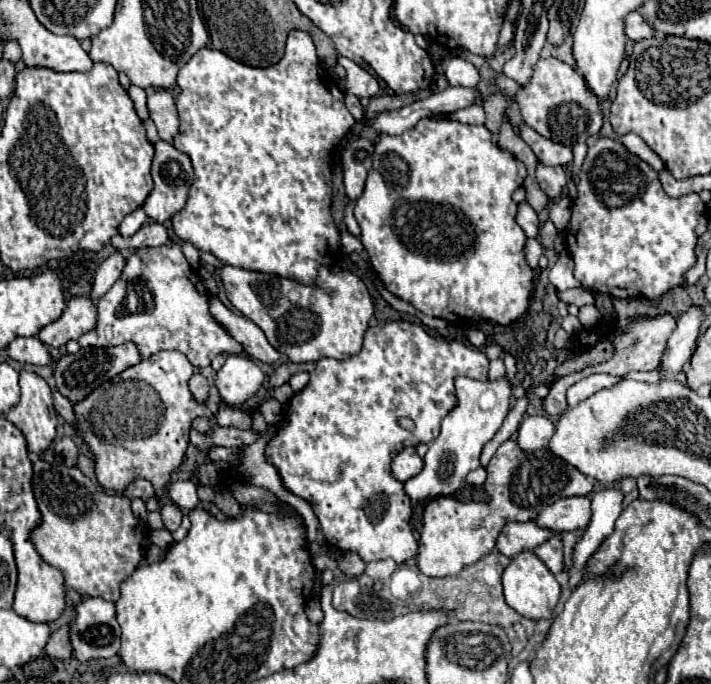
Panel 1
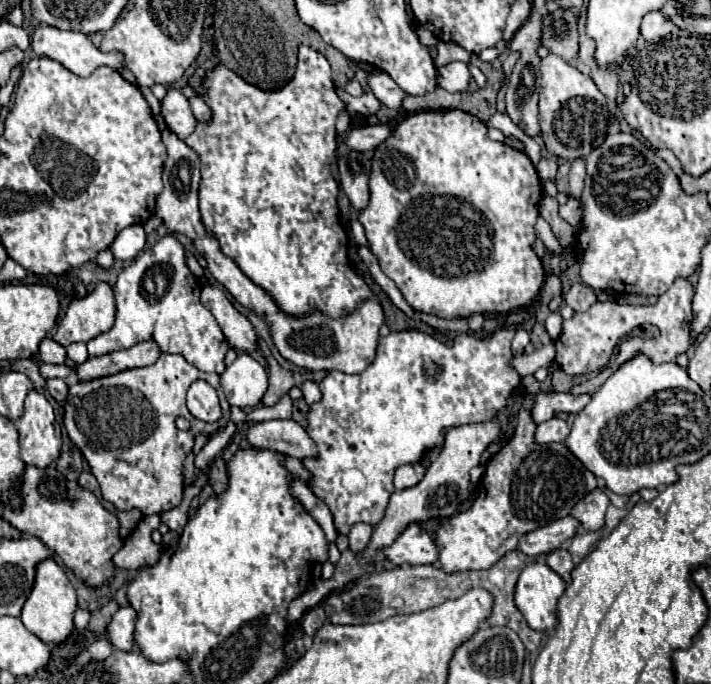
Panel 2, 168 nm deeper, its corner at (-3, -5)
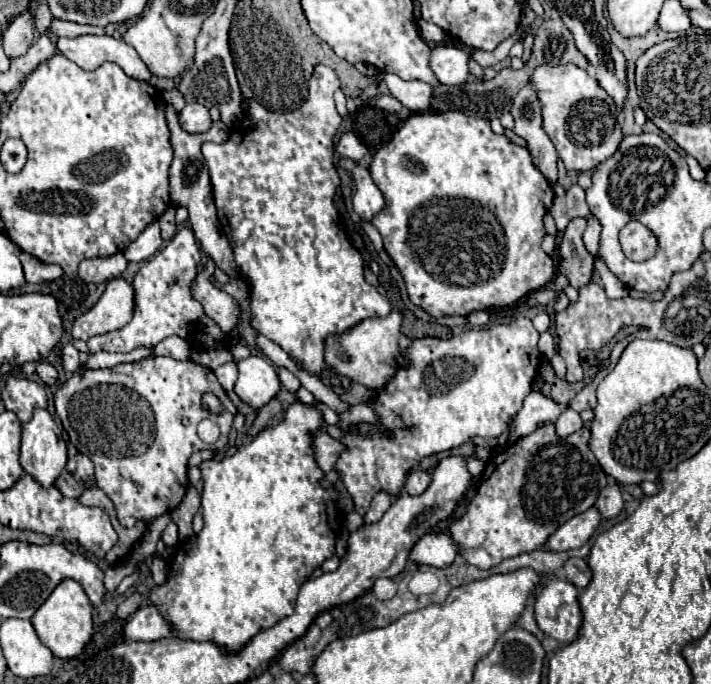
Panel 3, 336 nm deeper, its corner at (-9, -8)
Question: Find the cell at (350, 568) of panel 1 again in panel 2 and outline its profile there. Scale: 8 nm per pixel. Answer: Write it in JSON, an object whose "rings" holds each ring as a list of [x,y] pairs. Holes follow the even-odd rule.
{"rings":[[[354,524],[350,534],[348,534],[348,548],[354,550],[354,554],[362,554],[362,550],[366,550],[368,542],[370,542],[370,534],[372,534],[372,526],[370,524]]]}

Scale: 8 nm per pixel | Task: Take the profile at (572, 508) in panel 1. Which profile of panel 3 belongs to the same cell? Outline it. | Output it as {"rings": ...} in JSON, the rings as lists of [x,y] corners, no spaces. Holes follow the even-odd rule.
{"rings":[[[610,481],[610,483],[600,491],[600,497],[598,497],[598,501],[596,501],[596,507],[598,507],[598,511],[602,513],[604,519],[616,517],[616,515],[620,513],[620,509],[624,507],[620,487]]]}

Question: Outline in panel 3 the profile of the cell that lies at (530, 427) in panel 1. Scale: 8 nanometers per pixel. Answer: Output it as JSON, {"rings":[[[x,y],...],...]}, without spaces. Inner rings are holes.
{"rings":[[[566,407],[564,413],[560,413],[560,417],[556,419],[556,433],[560,437],[566,437],[566,435],[572,435],[574,431],[582,429],[582,419],[580,419],[580,413],[574,411],[572,407]]]}

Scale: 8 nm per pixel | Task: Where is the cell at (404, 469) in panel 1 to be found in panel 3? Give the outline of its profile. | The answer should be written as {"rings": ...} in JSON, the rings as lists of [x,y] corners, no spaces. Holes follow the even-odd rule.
{"rings":[[[412,471],[408,477],[406,477],[406,485],[404,485],[404,491],[408,495],[420,495],[424,493],[424,489],[430,485],[430,475],[426,471]]]}

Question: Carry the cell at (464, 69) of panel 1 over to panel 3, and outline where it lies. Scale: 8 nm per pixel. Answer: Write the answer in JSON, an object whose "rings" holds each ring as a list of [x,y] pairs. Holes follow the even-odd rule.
{"rings":[[[432,47],[430,65],[438,81],[444,85],[462,85],[468,77],[468,53],[460,47]]]}

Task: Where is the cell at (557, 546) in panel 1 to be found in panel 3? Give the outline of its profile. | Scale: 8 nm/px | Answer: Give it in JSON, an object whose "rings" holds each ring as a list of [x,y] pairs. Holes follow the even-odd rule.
{"rings":[[[572,557],[572,559],[566,561],[564,569],[566,569],[566,579],[568,579],[572,585],[576,585],[578,589],[586,589],[586,587],[588,587],[588,583],[590,583],[590,579],[592,579],[592,571],[590,571],[586,559]]]}

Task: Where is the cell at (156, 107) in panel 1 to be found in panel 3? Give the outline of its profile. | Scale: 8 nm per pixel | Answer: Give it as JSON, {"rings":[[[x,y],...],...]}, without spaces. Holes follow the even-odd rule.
{"rings":[[[190,103],[180,111],[180,125],[188,133],[206,133],[212,127],[212,119],[204,105]]]}

